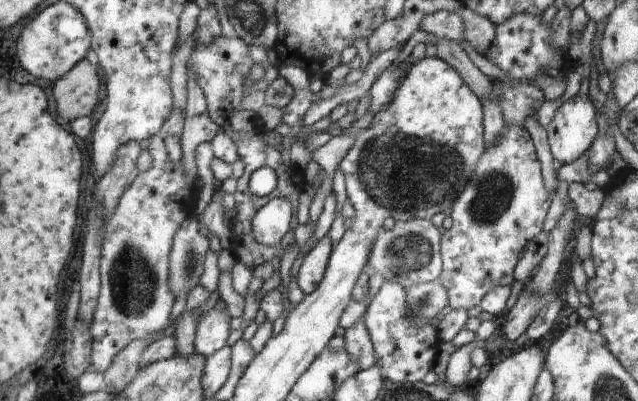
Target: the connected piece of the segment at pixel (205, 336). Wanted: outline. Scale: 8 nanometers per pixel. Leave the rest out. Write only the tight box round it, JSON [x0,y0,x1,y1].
[194,309,231,356]

